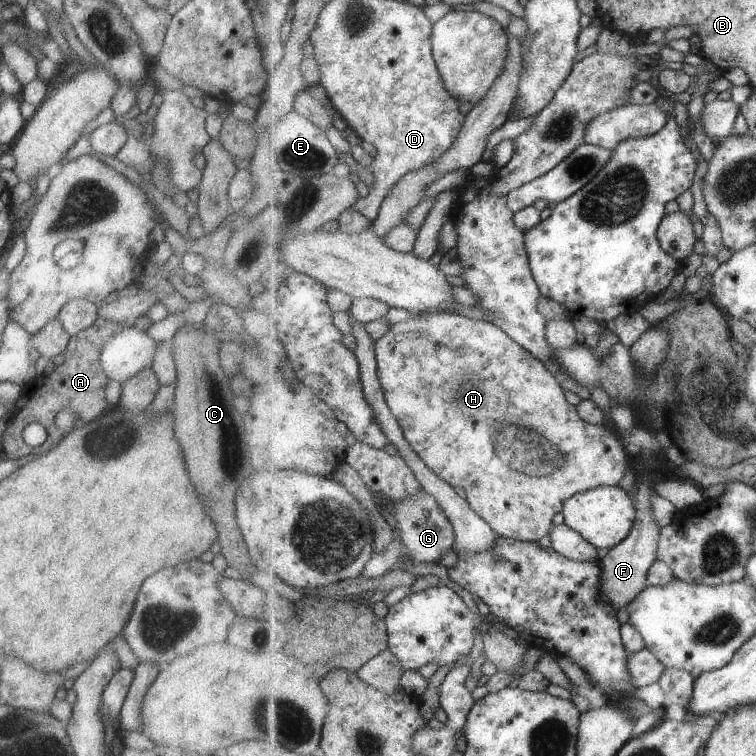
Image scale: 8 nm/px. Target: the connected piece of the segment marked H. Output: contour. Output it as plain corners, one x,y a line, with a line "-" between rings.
451,312
428,313
425,316
411,316
393,325
393,328
376,342
379,378
391,412
398,418
406,441
413,447
423,462
451,486
466,491
466,499
473,510
483,517
500,536
509,536
521,542
538,542
554,530
553,518
562,512
563,505
571,496
597,486
619,486
633,467
631,456
626,453
625,444
613,428
589,424
582,419
578,407
569,404
565,398
559,378
547,370
532,352
513,340
505,330
492,322
467,318

